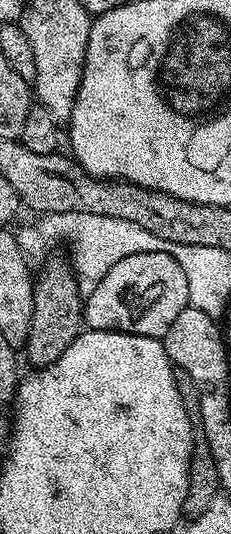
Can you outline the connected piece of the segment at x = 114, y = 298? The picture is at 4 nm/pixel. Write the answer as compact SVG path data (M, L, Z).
M147 251L119 259L119 263L99 279L99 287L84 298L83 321L90 329L164 339L179 311L187 308L190 303L183 267L163 251Z

